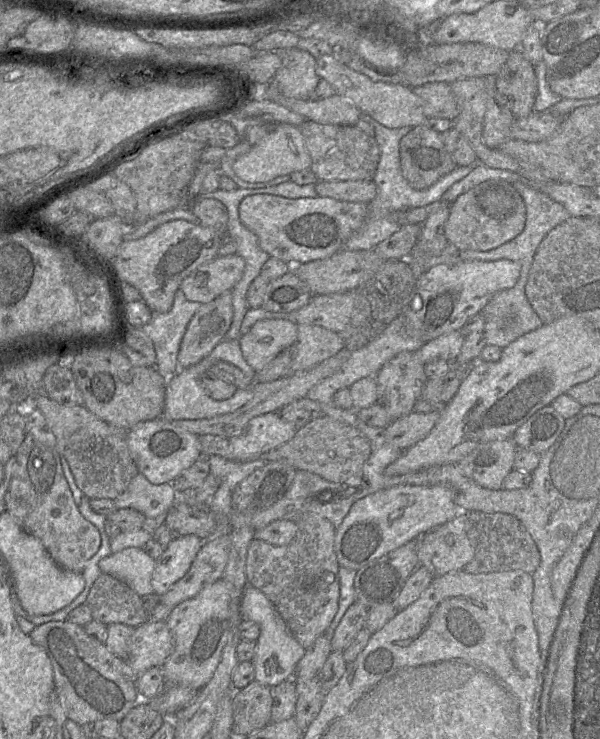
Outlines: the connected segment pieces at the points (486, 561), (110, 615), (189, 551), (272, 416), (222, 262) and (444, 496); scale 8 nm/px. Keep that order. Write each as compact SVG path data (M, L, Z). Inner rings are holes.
M468 513L468 537L474 548L474 558L463 569L467 573L481 574L506 570L533 573L540 563L539 550L521 522L503 513Z
M102 573L92 585L86 603L93 620L137 627L148 621L142 597L118 578Z
M196 535L174 538L156 560L152 576L154 593L161 596L182 579L203 546L204 541Z
M268 412L252 418L244 431L229 438L234 460L250 462L288 441L297 433L295 424L285 421L279 412Z
M237 253L217 256L185 277L179 289L190 301L209 303L222 293L232 291L244 269L245 260Z
M396 485L357 500L335 531L334 549L341 567L360 570L368 563L419 539L459 515L453 490L446 485Z

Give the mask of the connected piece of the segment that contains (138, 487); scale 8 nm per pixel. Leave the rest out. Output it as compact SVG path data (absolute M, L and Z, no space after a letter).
M138 473L130 482L127 489L115 498L114 504L117 509L132 508L143 513L146 518L161 520L175 505L178 492L172 483L160 485L152 484L142 473Z

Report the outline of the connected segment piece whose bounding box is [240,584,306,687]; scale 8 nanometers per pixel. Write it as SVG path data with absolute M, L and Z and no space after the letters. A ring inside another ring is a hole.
M248 584L243 591L240 613L243 621L251 620L260 626L260 635L251 660L255 669L255 681L268 687L275 687L285 680L293 679L296 666L306 650L295 639L286 622L267 596Z

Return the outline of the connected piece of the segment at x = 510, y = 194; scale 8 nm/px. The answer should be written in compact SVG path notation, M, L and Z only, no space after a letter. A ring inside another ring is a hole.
M488 180L451 203L449 217L444 225L444 236L448 243L459 250L488 251L520 234L525 220L525 204L513 185L504 180Z

